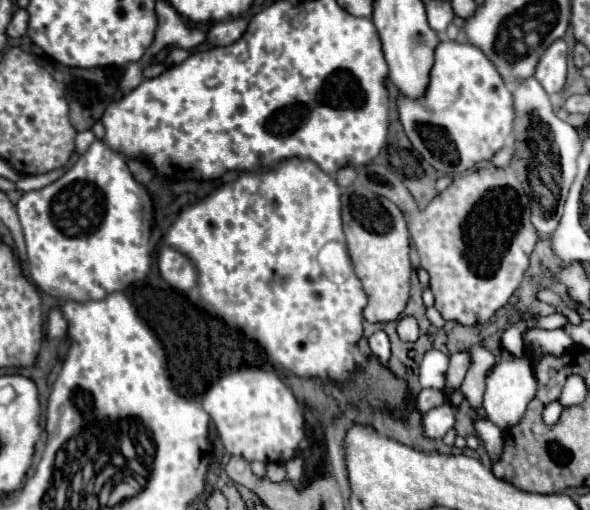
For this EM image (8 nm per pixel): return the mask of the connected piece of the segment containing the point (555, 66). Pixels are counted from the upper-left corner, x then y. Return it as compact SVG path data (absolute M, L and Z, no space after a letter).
M556 39L556 43L548 45L544 55L540 57L534 77L540 81L540 85L548 95L562 91L566 81L566 61L568 61L568 49L564 39Z

